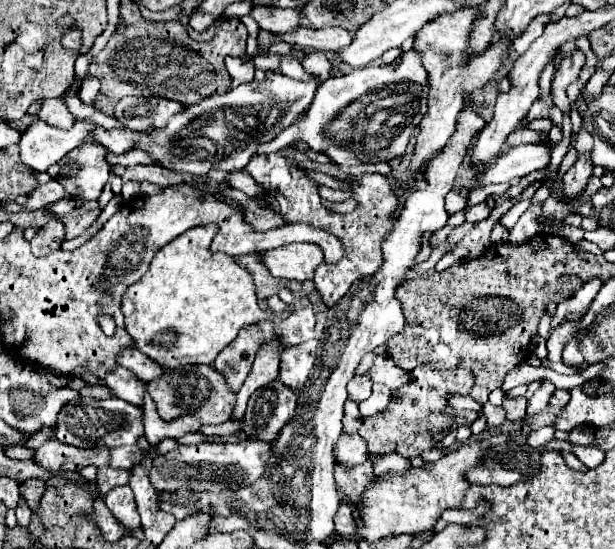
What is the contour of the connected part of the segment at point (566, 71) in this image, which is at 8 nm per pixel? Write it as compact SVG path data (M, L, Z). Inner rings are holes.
M576 49L572 53L572 57L566 57L562 61L560 69L554 75L554 81L552 81L552 99L554 99L554 105L560 111L564 111L566 115L570 115L570 111L572 111L572 103L570 103L570 99L566 95L566 89L570 87L572 81L578 81L578 75L580 75L580 71L584 67L584 61L586 61L584 53Z

